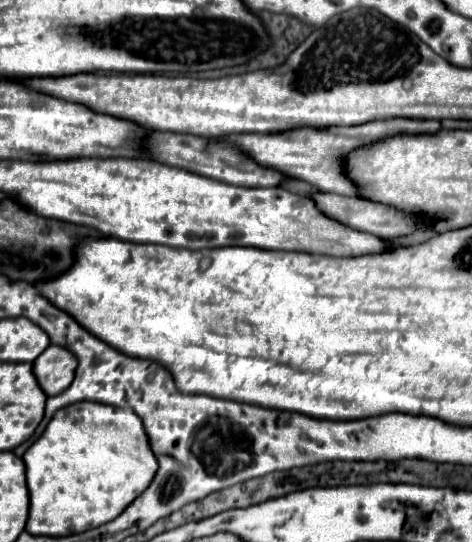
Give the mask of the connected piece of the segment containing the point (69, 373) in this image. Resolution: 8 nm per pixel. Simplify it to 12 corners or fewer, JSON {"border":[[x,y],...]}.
{"border":[[50,345],[34,375],[46,395],[70,387],[76,355]]}

